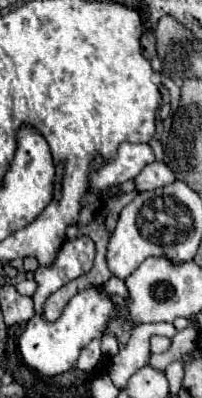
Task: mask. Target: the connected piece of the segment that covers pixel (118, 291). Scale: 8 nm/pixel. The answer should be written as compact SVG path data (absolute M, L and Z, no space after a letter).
M110 277L108 281L106 281L106 285L102 287L102 291L106 293L106 295L118 295L118 297L122 297L122 299L126 299L128 297L128 291L126 291L126 285L124 285L124 281L122 279L118 279L118 277Z

